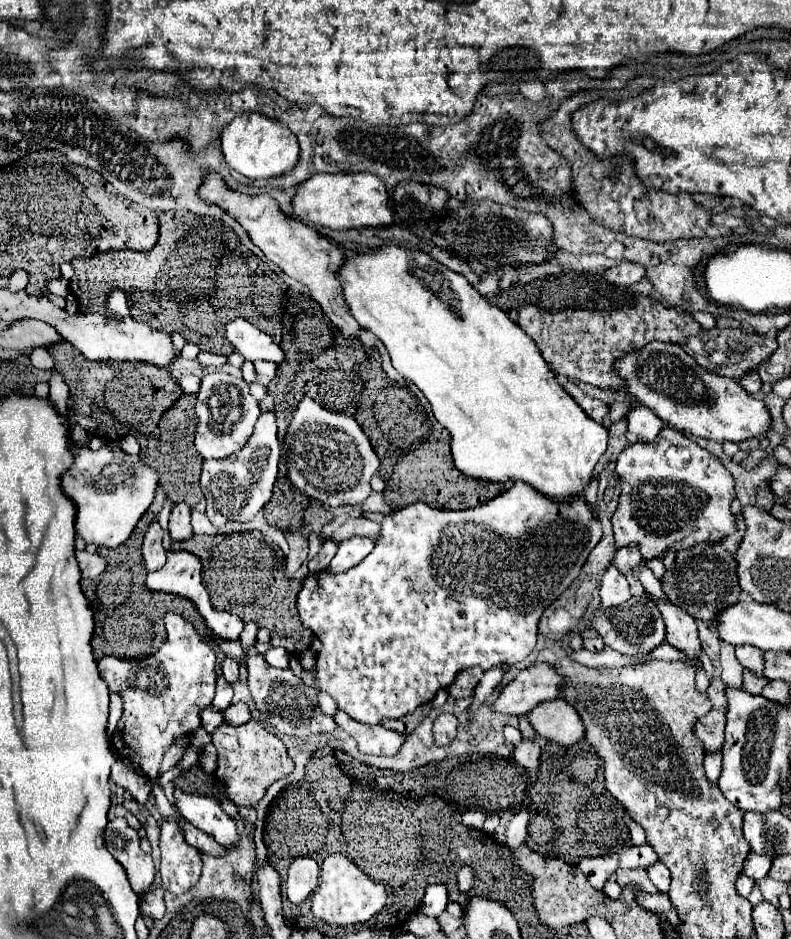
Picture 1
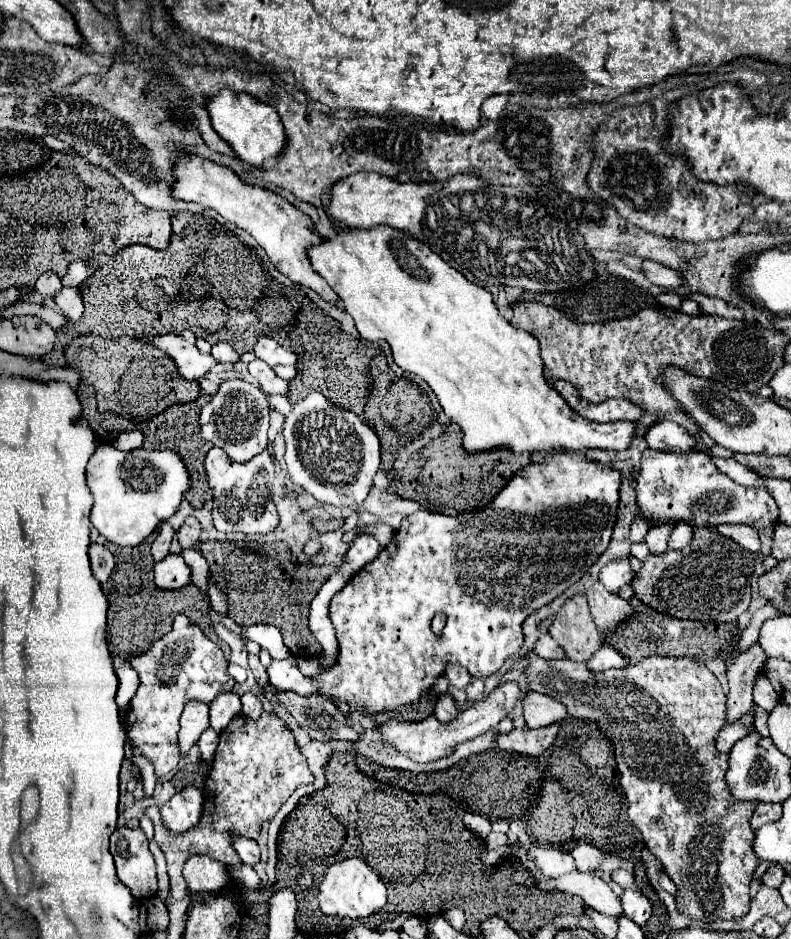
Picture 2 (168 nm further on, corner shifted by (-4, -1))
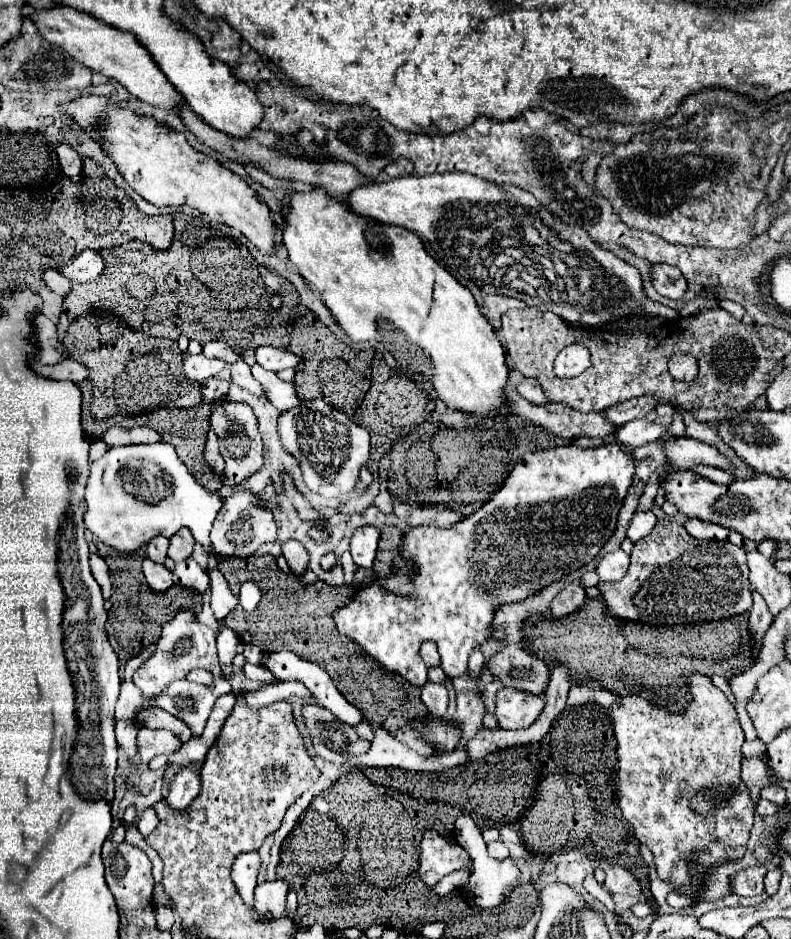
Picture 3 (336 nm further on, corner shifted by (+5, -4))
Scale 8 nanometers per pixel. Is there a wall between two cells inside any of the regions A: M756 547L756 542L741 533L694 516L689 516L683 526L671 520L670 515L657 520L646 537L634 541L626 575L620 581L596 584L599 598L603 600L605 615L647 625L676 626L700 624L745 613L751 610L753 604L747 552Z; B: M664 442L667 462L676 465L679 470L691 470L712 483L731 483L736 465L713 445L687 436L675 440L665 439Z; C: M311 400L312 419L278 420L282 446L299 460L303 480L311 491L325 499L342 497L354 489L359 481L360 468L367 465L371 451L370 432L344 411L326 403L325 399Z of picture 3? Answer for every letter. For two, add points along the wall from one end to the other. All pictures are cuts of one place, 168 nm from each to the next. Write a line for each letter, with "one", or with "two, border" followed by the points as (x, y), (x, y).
A: two, border (683, 525), (685, 530), (696, 539), (729, 541), (747, 551)
B: two, border (690, 469), (698, 464), (705, 464), (715, 466), (721, 470), (727, 470), (731, 473)
C: one

